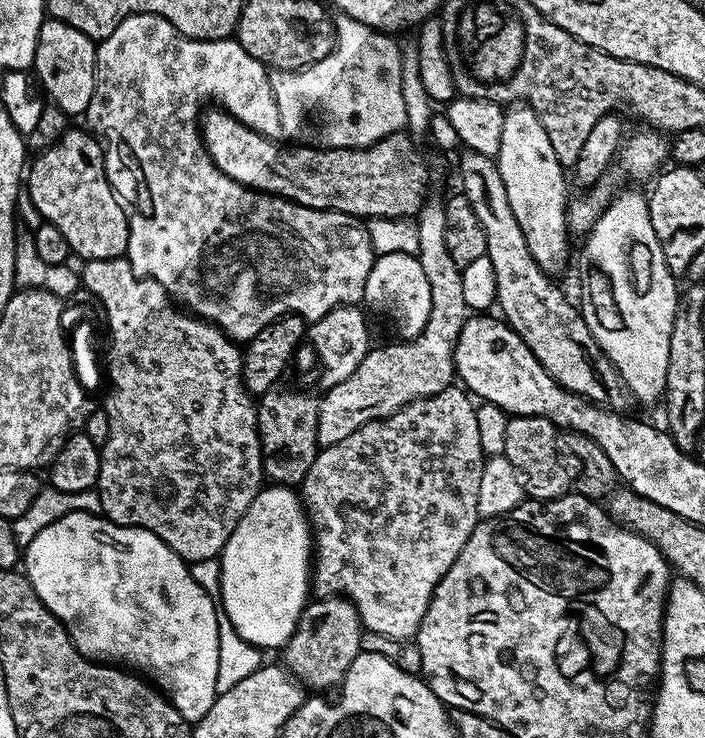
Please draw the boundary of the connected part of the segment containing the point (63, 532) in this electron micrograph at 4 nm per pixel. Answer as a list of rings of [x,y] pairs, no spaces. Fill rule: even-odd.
[[[71,512],[34,534],[22,552],[22,571],[34,586],[34,594],[64,623],[74,646],[87,660],[144,668],[143,675],[189,722],[202,719],[214,706],[220,657],[218,604],[194,582],[191,567],[162,538],[144,528],[116,524],[100,514]]]

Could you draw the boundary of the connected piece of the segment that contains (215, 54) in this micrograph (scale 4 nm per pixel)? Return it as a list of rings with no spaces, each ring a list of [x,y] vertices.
[[[135,13],[119,22],[109,37],[96,44],[96,81],[94,82],[94,94],[90,98],[90,106],[86,113],[89,124],[87,127],[93,136],[102,141],[105,147],[104,173],[108,175],[108,181],[116,195],[128,206],[131,206],[136,200],[136,205],[130,208],[128,212],[126,259],[130,262],[130,266],[137,276],[158,282],[168,291],[168,295],[176,301],[177,305],[183,306],[187,311],[197,316],[204,312],[212,312],[212,308],[216,308],[216,304],[204,304],[204,300],[200,300],[200,295],[197,295],[197,287],[194,286],[192,271],[196,265],[198,250],[204,248],[204,240],[212,240],[212,236],[216,236],[216,232],[220,232],[220,228],[224,228],[224,224],[220,224],[220,220],[224,220],[224,212],[232,212],[232,208],[236,208],[236,204],[224,204],[224,208],[220,208],[220,188],[228,188],[228,183],[232,179],[226,174],[222,174],[222,170],[218,170],[214,166],[214,162],[208,156],[208,151],[204,149],[204,142],[200,138],[198,121],[202,115],[202,109],[211,104],[223,108],[225,112],[229,112],[231,116],[238,118],[243,124],[250,126],[256,132],[261,132],[264,136],[276,138],[282,133],[278,102],[275,101],[274,90],[270,86],[268,68],[262,62],[258,62],[258,58],[250,58],[250,54],[246,54],[246,50],[242,50],[242,46],[234,38],[192,40],[188,36],[183,36],[170,22],[166,22],[166,18],[150,13]]]

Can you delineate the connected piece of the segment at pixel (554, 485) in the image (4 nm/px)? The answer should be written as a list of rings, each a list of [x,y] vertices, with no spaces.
[[[513,416],[508,421],[503,456],[519,470],[525,493],[531,499],[557,500],[573,487],[578,460],[571,454],[565,455],[559,435],[561,436],[561,433],[556,425],[541,416]]]

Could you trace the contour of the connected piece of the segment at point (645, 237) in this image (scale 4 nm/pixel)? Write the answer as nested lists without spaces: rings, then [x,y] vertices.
[[[617,191],[608,204],[608,209],[594,222],[594,226],[583,237],[584,240],[584,304],[579,305],[581,314],[584,315],[586,326],[590,326],[590,334],[598,342],[598,346],[610,358],[610,362],[619,370],[620,378],[628,389],[633,401],[641,400],[644,404],[652,404],[661,399],[666,386],[666,362],[670,358],[670,326],[674,326],[674,310],[678,299],[677,277],[666,266],[666,258],[662,254],[662,246],[658,242],[658,234],[654,234],[654,222],[650,222],[650,210],[648,209],[648,196],[640,192]]]

